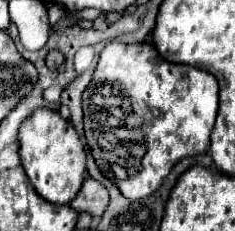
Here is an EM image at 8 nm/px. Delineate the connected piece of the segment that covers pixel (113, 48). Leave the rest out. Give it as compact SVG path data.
M107 43L101 51L95 75L83 93L85 139L91 147L97 167L121 189L127 199L137 201L149 197L161 187L179 159L207 151L209 133L217 117L217 95L219 85L211 73L195 69L191 65L169 63L157 53L151 43Z

